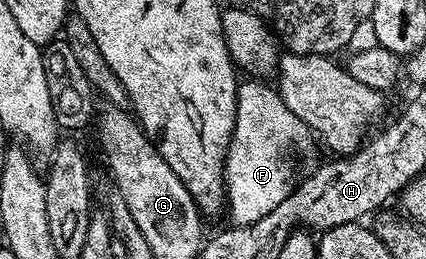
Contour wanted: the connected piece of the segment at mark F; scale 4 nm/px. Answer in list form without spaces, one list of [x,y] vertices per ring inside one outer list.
[[[245,79],[237,86],[237,106],[235,107],[235,127],[229,140],[229,150],[225,153],[225,195],[227,213],[233,225],[255,223],[263,215],[275,211],[283,199],[287,199],[295,188],[293,173],[289,170],[289,152],[292,149],[305,149],[309,145],[311,130],[305,126],[303,119],[283,103],[281,94],[272,84],[264,85],[261,79]]]

